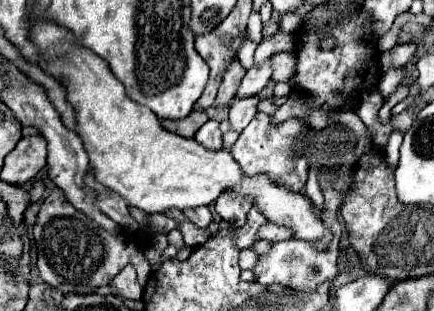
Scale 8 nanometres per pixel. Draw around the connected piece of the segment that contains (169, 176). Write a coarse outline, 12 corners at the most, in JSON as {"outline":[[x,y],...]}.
{"outline":[[29,19],[101,185],[145,213],[253,197],[327,251],[309,197],[165,131],[71,31]]}

